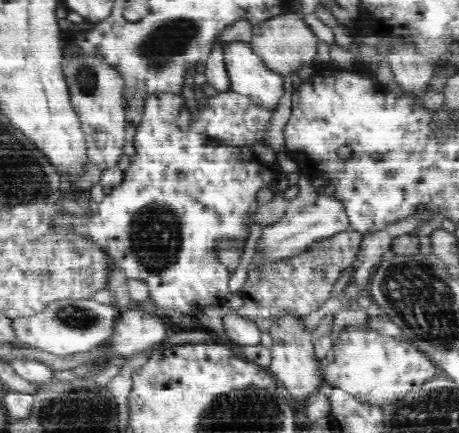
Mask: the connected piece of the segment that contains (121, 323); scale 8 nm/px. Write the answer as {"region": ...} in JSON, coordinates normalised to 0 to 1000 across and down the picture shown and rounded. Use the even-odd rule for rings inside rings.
{"region":[[[296,702],[264,718],[242,778],[233,808],[244,822],[281,824],[353,792],[364,781],[362,753],[346,727],[329,732]]]}

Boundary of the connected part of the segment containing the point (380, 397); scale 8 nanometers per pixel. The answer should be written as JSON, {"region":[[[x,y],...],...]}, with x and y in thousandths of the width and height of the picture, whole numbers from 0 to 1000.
{"region":[[[806,760],[749,762],[725,790],[730,829],[702,857],[706,882],[754,903],[791,931],[824,935],[854,933],[948,871],[959,852],[893,788],[828,776]]]}

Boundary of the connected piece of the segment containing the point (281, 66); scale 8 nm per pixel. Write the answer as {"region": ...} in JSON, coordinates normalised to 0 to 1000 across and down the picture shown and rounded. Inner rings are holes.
{"region":[[[619,28],[597,35],[597,42],[573,46],[551,60],[551,88],[545,92],[547,111],[556,125],[571,134],[575,150],[593,164],[614,176],[634,176],[649,159],[664,150],[680,150],[693,125],[693,88],[675,67],[671,55],[658,44],[649,28]]]}

